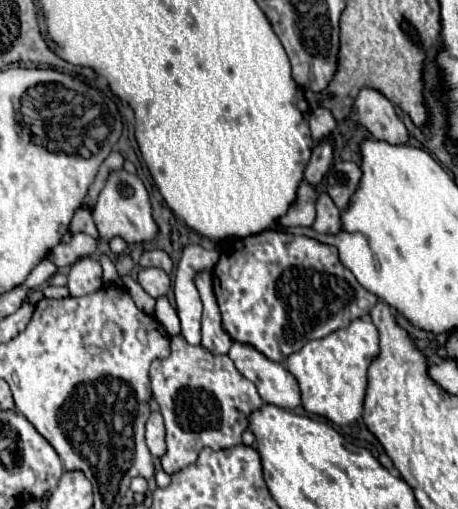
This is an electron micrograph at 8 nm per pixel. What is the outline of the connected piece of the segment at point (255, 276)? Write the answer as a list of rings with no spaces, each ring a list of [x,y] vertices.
[[[282,230],[226,244],[212,270],[212,284],[226,334],[234,342],[254,346],[272,362],[284,362],[306,342],[324,338],[356,318],[366,318],[378,302],[342,266],[334,246]]]

